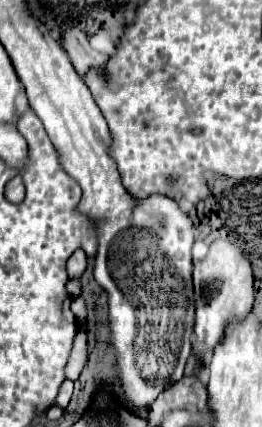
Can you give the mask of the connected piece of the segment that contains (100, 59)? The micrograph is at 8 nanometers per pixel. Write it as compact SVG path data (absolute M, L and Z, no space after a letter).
M79 28L63 30L63 48L67 50L73 68L79 76L85 76L87 68L99 68L107 62L107 54L101 54L89 46L87 36L79 32Z

